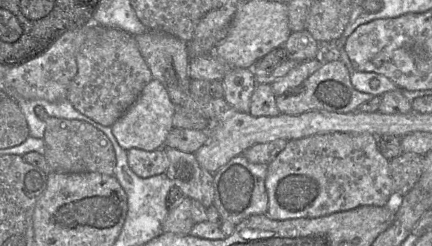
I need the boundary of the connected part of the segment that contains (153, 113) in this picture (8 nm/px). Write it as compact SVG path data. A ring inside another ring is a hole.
M152 79L141 91L131 107L111 126L113 135L120 146L154 151L165 147L166 139L174 128L173 116L176 106L170 100L168 92L157 80Z

